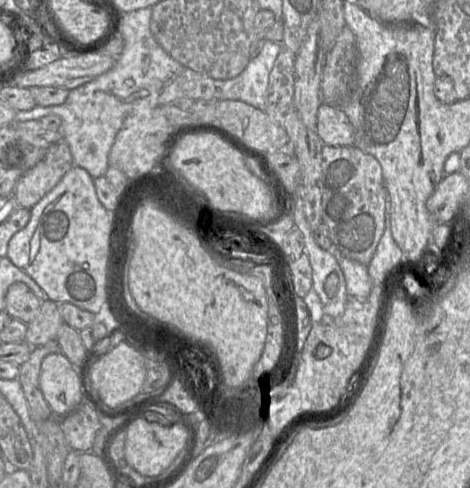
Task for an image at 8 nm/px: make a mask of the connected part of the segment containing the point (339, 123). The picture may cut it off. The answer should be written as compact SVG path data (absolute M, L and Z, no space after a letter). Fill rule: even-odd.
M321 103L317 112L316 131L326 145L354 145L353 125L340 107Z

